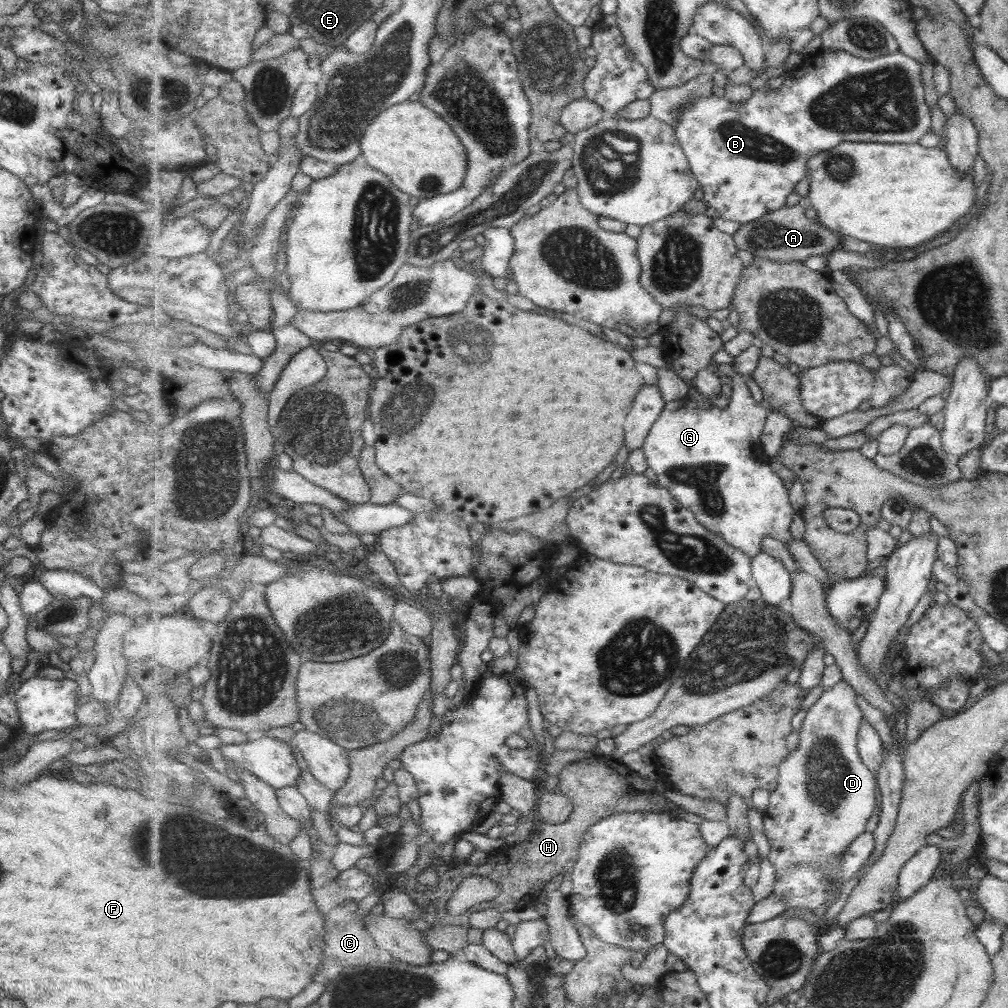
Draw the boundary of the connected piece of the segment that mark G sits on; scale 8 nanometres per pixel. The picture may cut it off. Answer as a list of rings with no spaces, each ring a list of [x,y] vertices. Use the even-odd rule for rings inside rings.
[[[723,363],[716,369],[738,385],[731,387],[733,394],[725,409],[719,410],[713,402],[701,402],[701,398],[681,398],[680,401],[669,402],[652,426],[643,449],[659,484],[669,489],[683,506],[692,510],[703,526],[720,534],[730,545],[753,558],[763,552],[765,536],[773,536],[785,544],[793,540],[789,528],[796,513],[789,502],[789,489],[785,488],[783,479],[773,472],[771,458],[765,454],[760,442],[769,408],[753,400],[753,394],[745,383],[747,378],[736,373],[732,366]]]

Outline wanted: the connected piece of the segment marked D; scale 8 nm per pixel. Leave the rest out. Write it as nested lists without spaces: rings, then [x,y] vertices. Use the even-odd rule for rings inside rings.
[[[846,680],[838,682],[829,692],[824,691],[806,711],[799,729],[799,748],[780,763],[779,786],[771,791],[769,808],[763,813],[766,836],[772,849],[768,859],[776,869],[776,877],[787,875],[797,864],[810,864],[822,868],[825,878],[837,879],[842,871],[839,857],[867,832],[867,822],[879,802],[878,779],[864,763],[858,749],[859,729],[864,718],[855,692]]]

